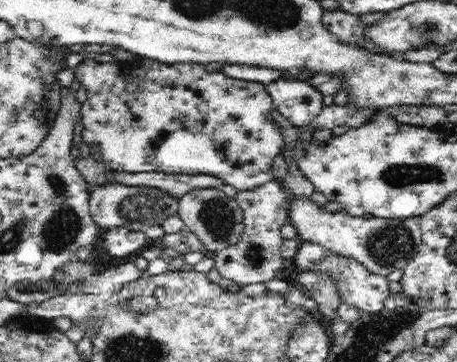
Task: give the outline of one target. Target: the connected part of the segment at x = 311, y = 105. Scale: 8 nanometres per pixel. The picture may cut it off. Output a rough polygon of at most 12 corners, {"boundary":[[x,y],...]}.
{"boundary":[[278,76],[266,85],[289,123],[312,127],[325,106],[310,79]]}

